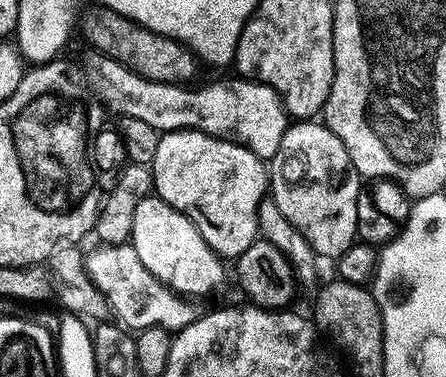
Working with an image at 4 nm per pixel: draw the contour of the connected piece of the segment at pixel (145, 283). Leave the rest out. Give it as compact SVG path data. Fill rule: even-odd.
M131 242L120 243L117 247L100 245L97 248L93 255L87 256L88 272L94 285L98 285L98 289L106 297L111 314L117 315L115 318L125 328L139 333L148 327L161 327L175 333L190 325L198 317L198 310L196 311L195 305L192 304L195 302L158 281L158 277L154 277L150 269L142 265Z

